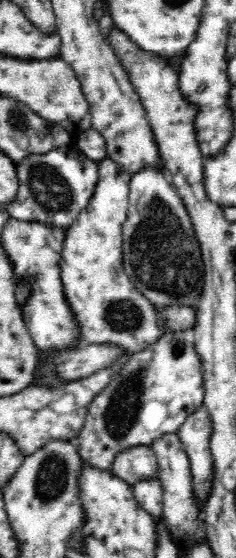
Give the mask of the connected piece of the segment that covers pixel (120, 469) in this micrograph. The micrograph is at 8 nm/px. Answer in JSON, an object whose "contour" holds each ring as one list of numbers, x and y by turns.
{"contour":[[150,446,128,447,114,455,111,470,120,479,132,485,142,479,157,477,158,464]]}

